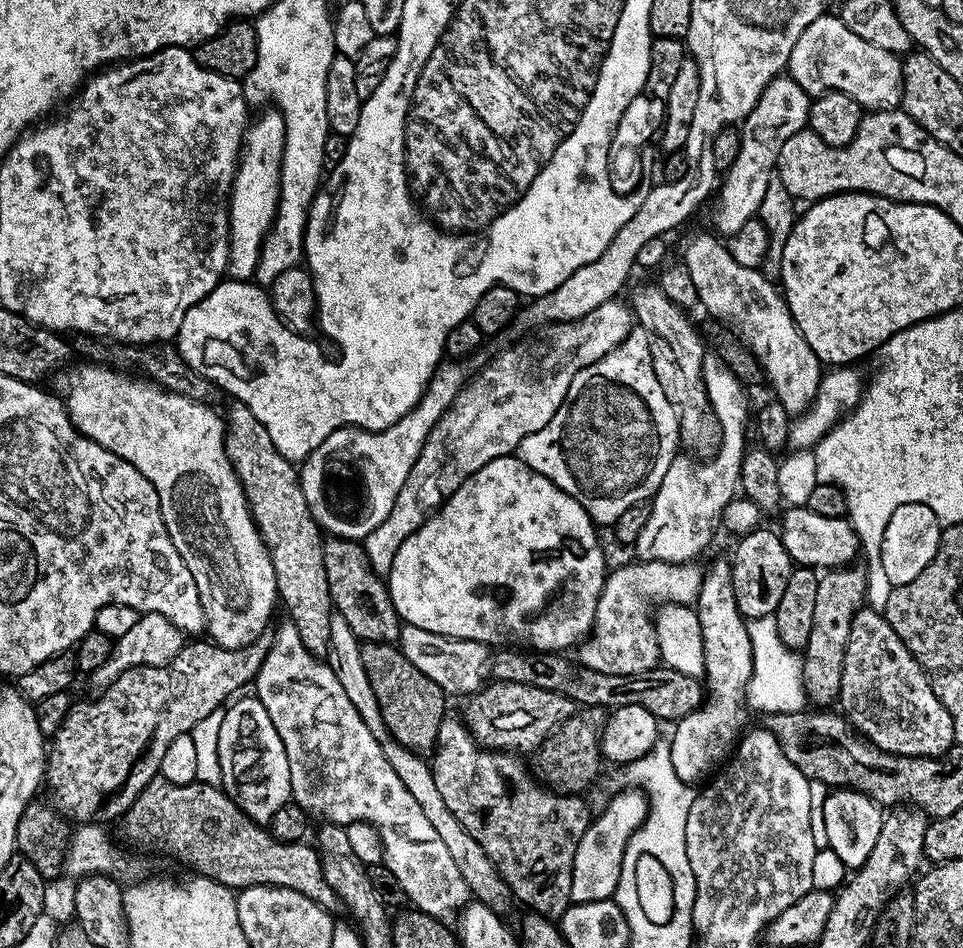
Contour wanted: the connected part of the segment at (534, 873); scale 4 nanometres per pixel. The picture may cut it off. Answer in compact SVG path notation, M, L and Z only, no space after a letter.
M452 714L445 715L442 726L438 726L438 738L436 739L436 746L430 756L430 763L434 776L435 785L438 786L438 791L442 794L442 799L446 802L447 809L451 814L454 814L462 827L469 832L471 838L474 838L478 845L482 846L482 850L489 856L490 862L493 863L497 870L497 874L508 884L508 891L513 897L516 896L522 903L528 907L537 916L545 916L548 920L556 922L559 921L560 915L568 905L572 903L572 895L570 894L570 882L574 874L574 853L578 850L578 842L582 842L582 834L586 834L588 825L594 819L594 812L588 809L588 804L584 801L585 797L580 794L565 794L563 792L553 792L551 788L545 786L534 775L533 769L528 768L523 764L519 755L510 752L494 752L486 748L480 747L476 739L468 732L468 725L464 723L459 715L452 716Z

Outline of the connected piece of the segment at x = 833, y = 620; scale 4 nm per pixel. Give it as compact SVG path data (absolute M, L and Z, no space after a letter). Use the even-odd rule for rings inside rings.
M857 566L834 568L820 576L818 591L814 594L814 623L810 625L810 642L802 650L804 660L804 692L816 706L828 706L840 695L842 666L846 642L850 642L850 626L854 614L865 603L864 591L868 576Z

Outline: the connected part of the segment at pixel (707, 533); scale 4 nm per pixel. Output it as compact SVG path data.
M708 354L704 357L704 389L708 399L712 402L712 409L722 426L722 442L715 456L711 458L696 459L688 454L677 455L676 460L666 470L666 478L662 478L662 486L658 486L656 495L650 501L649 517L642 527L641 533L634 545L634 552L640 560L653 560L667 564L693 563L708 548L716 528L721 523L721 516L726 505L737 495L740 487L740 467L746 451L744 444L744 430L749 429L750 408L748 412L748 396L745 385L731 372L727 366L720 362L720 357Z

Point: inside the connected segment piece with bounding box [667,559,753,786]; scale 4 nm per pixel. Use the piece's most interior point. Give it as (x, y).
(704, 739)

